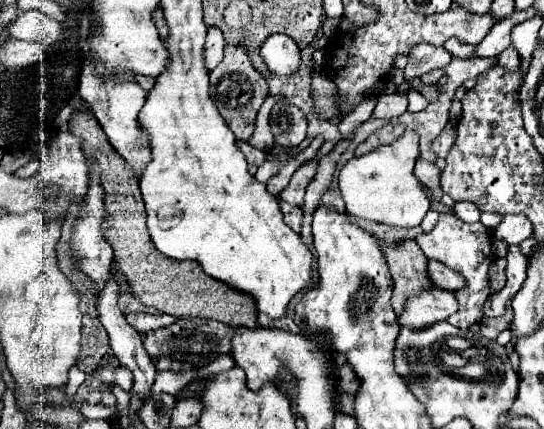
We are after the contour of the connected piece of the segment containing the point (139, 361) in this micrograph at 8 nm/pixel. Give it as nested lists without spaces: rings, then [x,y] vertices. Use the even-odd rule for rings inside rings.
[[[112,277],[112,279],[106,283],[106,289],[104,289],[102,295],[100,295],[100,303],[98,303],[100,323],[104,325],[104,329],[106,329],[108,337],[110,337],[110,347],[112,347],[114,355],[118,357],[118,361],[134,373],[134,387],[130,389],[130,393],[132,393],[134,397],[140,397],[142,401],[146,401],[146,397],[150,397],[150,389],[152,389],[152,385],[154,385],[156,367],[154,367],[154,361],[150,359],[150,355],[146,353],[146,349],[144,349],[144,345],[142,345],[140,333],[138,333],[134,327],[130,327],[130,325],[126,323],[126,319],[124,319],[124,315],[120,313],[120,309],[118,309],[116,303],[118,303],[118,283],[116,283],[116,279]]]

